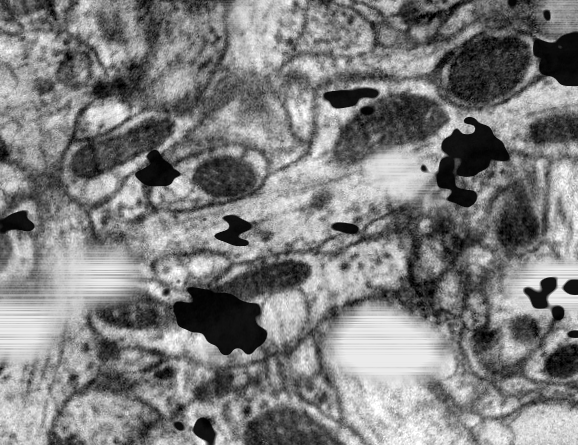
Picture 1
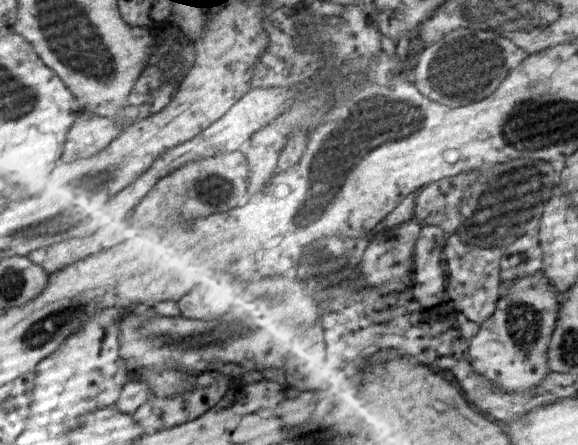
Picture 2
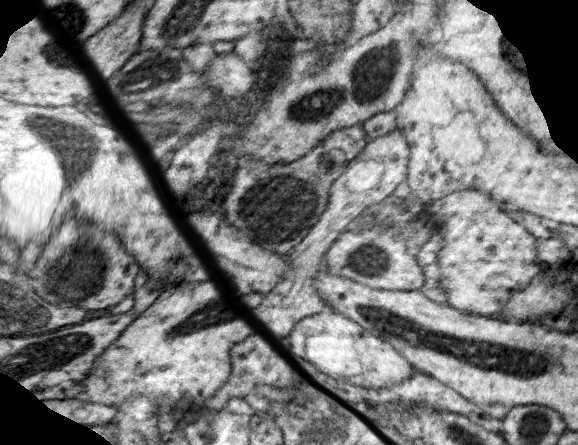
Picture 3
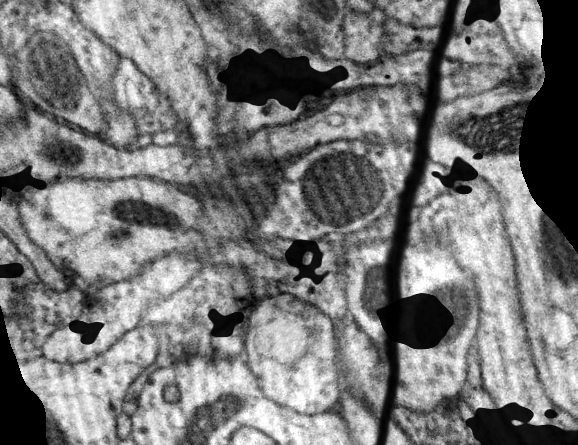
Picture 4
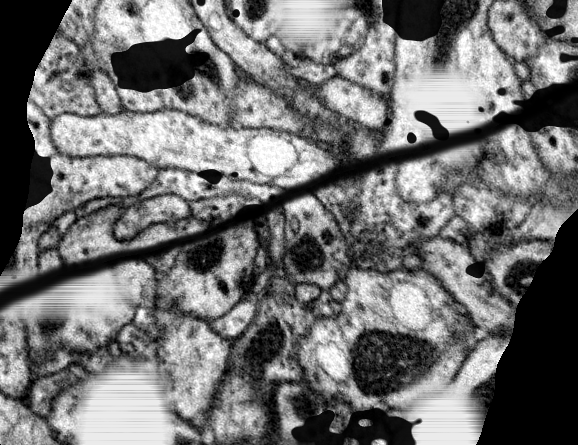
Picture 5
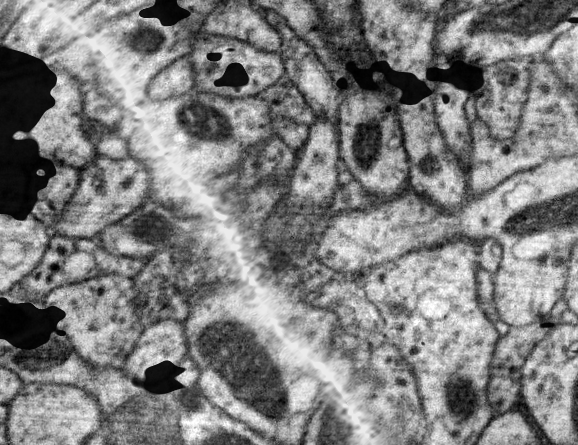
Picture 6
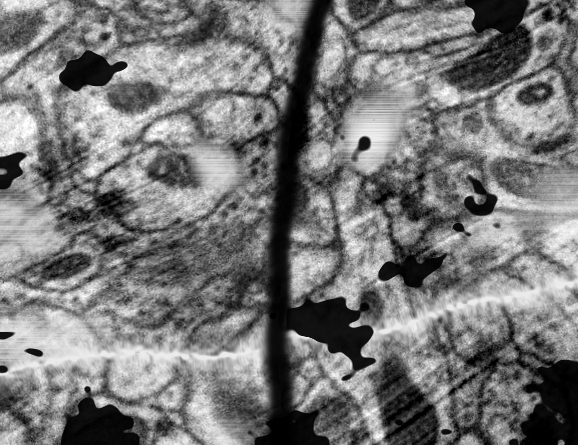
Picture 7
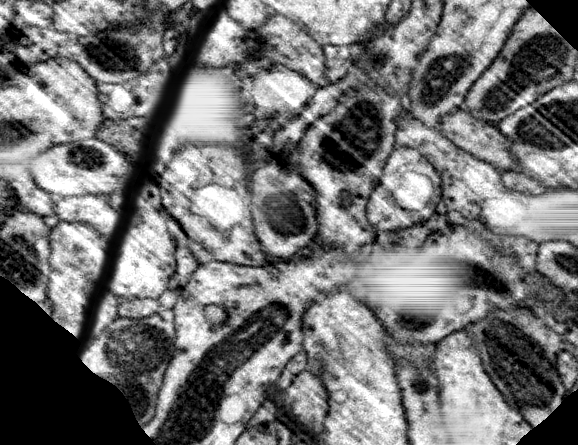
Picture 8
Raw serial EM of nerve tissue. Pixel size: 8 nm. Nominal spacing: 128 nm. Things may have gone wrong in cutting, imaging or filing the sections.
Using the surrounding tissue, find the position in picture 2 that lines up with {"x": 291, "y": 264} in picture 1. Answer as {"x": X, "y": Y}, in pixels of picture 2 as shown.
{"x": 290, "y": 285}

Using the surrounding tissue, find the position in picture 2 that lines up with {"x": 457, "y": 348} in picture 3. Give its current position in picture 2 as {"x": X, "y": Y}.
{"x": 122, "y": 279}

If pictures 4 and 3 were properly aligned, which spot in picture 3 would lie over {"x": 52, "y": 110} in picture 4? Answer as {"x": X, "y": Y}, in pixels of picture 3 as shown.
{"x": 35, "y": 330}

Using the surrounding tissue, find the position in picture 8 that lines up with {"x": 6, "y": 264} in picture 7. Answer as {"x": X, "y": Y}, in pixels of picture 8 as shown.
{"x": 91, "y": 20}

